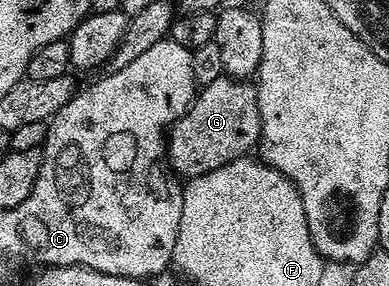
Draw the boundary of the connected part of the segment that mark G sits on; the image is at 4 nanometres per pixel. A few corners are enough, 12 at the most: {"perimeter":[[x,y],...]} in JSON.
{"perimeter":[[230,77],[198,88],[165,139],[193,180],[258,144],[259,96]]}

